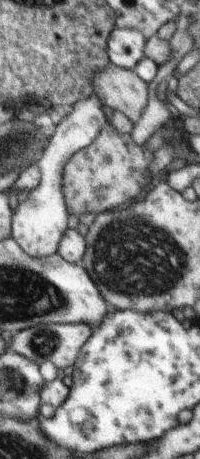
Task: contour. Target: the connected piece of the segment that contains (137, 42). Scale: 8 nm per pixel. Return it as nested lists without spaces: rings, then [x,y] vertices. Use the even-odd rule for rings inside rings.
[[[115,28],[110,37],[110,63],[128,70],[144,58],[146,49],[145,36],[139,30],[131,28]]]

